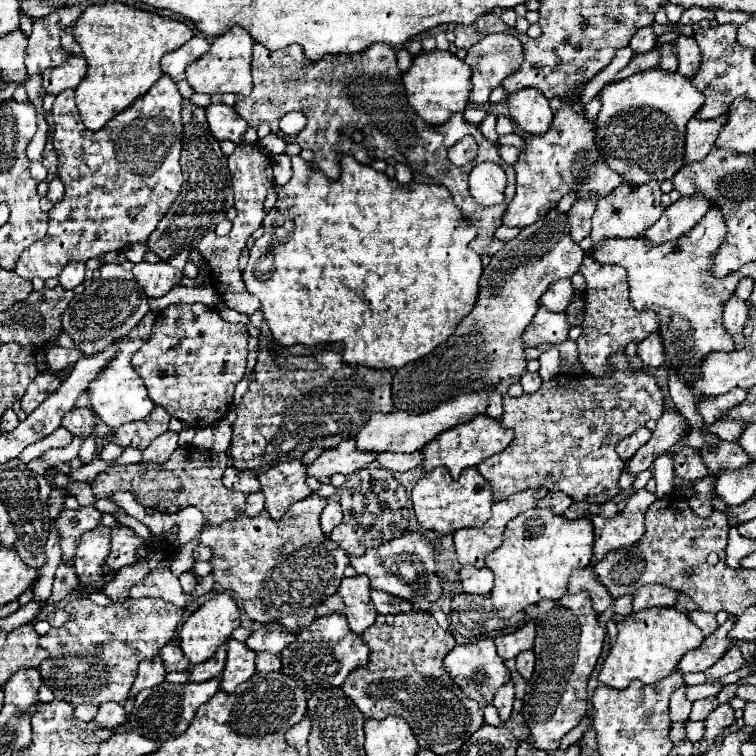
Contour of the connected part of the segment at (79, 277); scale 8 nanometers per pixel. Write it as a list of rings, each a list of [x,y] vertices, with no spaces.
[[[71,263],[59,275],[59,285],[63,289],[75,289],[85,279],[85,263]]]

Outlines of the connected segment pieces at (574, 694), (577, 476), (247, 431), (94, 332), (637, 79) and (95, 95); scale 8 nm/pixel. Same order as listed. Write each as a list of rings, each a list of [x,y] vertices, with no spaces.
[[[583,591],[579,593],[567,593],[565,597],[551,601],[543,599],[537,603],[537,637],[535,637],[535,673],[531,681],[527,681],[527,691],[525,691],[525,707],[523,707],[523,717],[531,729],[533,745],[537,749],[543,749],[547,753],[553,753],[559,747],[559,741],[565,733],[569,733],[581,717],[587,713],[587,679],[601,655],[603,641],[605,641],[605,631],[599,625],[599,617],[593,609],[591,597]]]
[[[615,353],[615,373],[611,377],[591,377],[591,375],[555,375],[543,381],[541,389],[531,395],[511,397],[503,395],[503,417],[501,425],[515,431],[515,439],[507,449],[487,457],[477,465],[479,473],[489,481],[495,501],[503,501],[513,493],[527,489],[547,489],[549,493],[563,491],[573,501],[605,503],[619,493],[619,475],[625,469],[625,461],[617,455],[615,445],[643,427],[649,419],[659,419],[663,413],[663,395],[659,385],[651,375],[643,371],[629,371],[625,353]]]
[[[259,335],[255,379],[237,407],[229,455],[233,457],[233,465],[237,469],[253,469],[257,473],[265,496],[265,511],[275,521],[279,521],[295,501],[311,495],[311,489],[305,483],[305,467],[299,461],[305,451],[311,447],[335,447],[341,441],[355,437],[355,433],[371,419],[371,415],[393,411],[391,379],[393,373],[389,369],[349,365],[341,359],[341,351],[335,349],[321,349],[317,355],[277,355],[269,345],[269,339]]]
[[[103,265],[101,277],[91,283],[89,289],[75,293],[67,313],[63,313],[63,331],[71,335],[83,355],[97,353],[107,347],[107,343],[125,337],[143,317],[149,313],[147,295],[139,281],[135,281],[131,271],[125,271],[121,265]]]
[[[653,67],[605,85],[599,99],[601,99],[601,111],[595,119],[595,143],[599,153],[605,157],[605,163],[615,173],[619,173],[629,183],[643,185],[653,179],[655,181],[671,179],[681,169],[685,125],[699,111],[703,103],[703,93],[699,93],[693,87],[691,79],[683,77],[679,71],[669,73],[659,67]]]
[[[105,1],[85,7],[79,25],[73,29],[73,37],[87,59],[87,75],[75,89],[77,109],[85,127],[99,131],[105,121],[147,93],[163,75],[159,65],[161,57],[185,45],[193,37],[193,31],[183,21],[135,9],[119,1]]]

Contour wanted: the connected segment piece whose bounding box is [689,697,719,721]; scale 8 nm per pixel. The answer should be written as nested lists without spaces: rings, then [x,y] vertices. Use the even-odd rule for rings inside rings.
[[[707,697],[707,699],[701,699],[701,701],[695,701],[693,703],[693,711],[689,715],[691,721],[699,721],[699,719],[705,719],[707,713],[711,713],[711,709],[715,709],[717,703],[717,697]]]

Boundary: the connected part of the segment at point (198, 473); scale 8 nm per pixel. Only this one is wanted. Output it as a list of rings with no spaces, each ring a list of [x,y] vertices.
[[[179,447],[171,455],[167,465],[161,465],[159,469],[147,469],[145,465],[109,467],[97,475],[97,479],[93,481],[93,489],[97,497],[109,497],[117,491],[129,491],[137,499],[137,503],[161,513],[175,513],[183,507],[193,505],[201,509],[209,525],[219,525],[245,513],[245,493],[231,491],[221,481],[223,471],[227,469],[227,459],[227,453]]]

